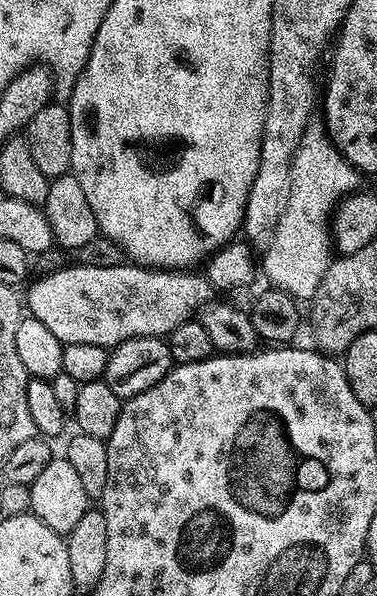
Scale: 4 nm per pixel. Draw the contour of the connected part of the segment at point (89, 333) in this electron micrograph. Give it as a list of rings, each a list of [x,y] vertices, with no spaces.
[[[129,261],[107,267],[91,263],[73,266],[59,266],[46,273],[43,279],[36,280],[30,289],[30,303],[28,299],[29,314],[44,321],[63,345],[100,345],[111,349],[129,338],[169,337],[172,329],[191,322],[216,299],[216,288],[205,274],[192,275],[194,273],[188,269],[151,269]]]

